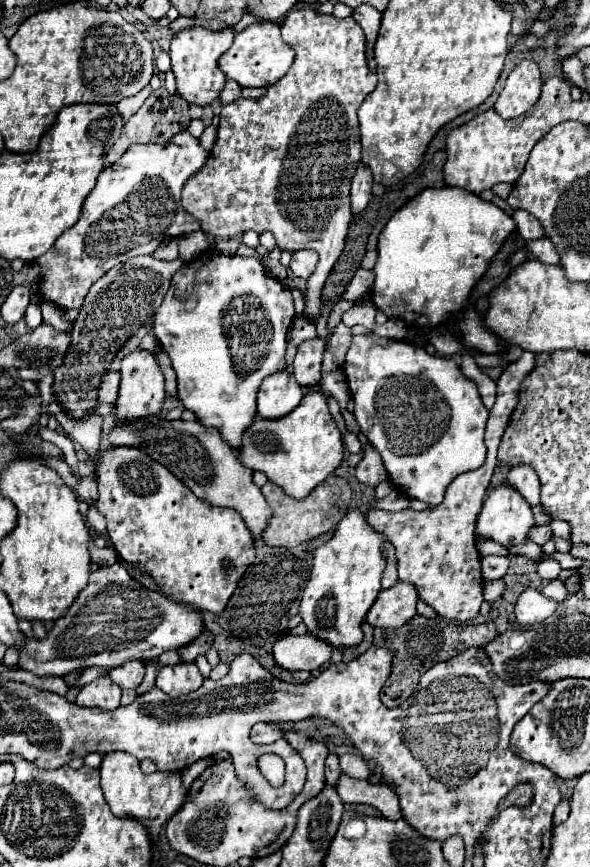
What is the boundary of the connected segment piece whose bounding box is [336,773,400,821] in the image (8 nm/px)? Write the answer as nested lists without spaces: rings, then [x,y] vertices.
[[[340,773],[336,791],[344,803],[366,803],[374,805],[386,819],[400,819],[400,807],[396,793],[390,785],[374,785],[364,779],[352,779],[346,773]]]

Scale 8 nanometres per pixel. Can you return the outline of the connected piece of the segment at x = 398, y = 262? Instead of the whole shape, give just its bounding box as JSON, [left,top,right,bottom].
[372,185,514,325]

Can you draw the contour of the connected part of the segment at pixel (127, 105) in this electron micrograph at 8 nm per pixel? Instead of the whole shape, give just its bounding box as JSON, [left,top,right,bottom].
[118,85,150,119]

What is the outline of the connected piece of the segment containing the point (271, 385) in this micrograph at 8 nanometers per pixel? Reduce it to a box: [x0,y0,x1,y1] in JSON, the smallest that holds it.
[258,371,304,419]

